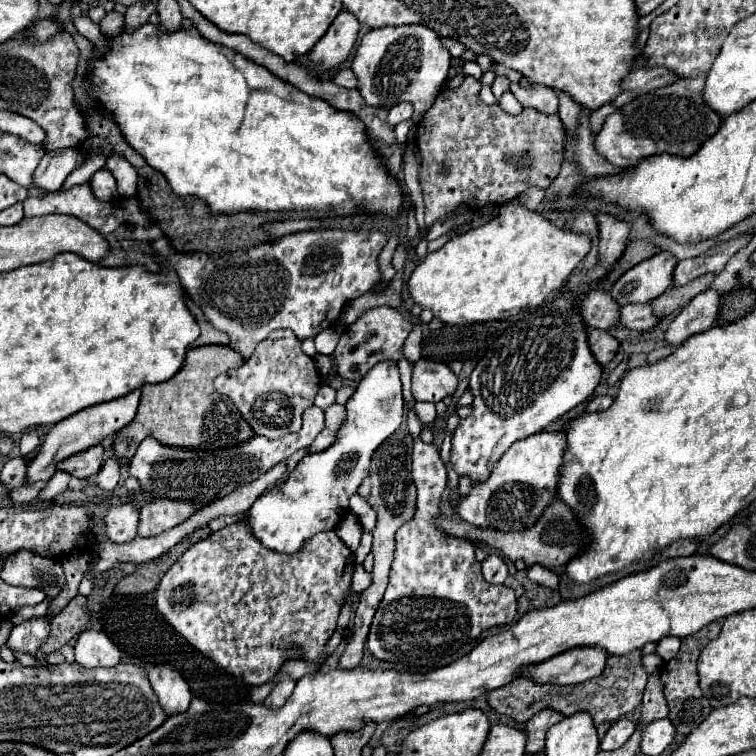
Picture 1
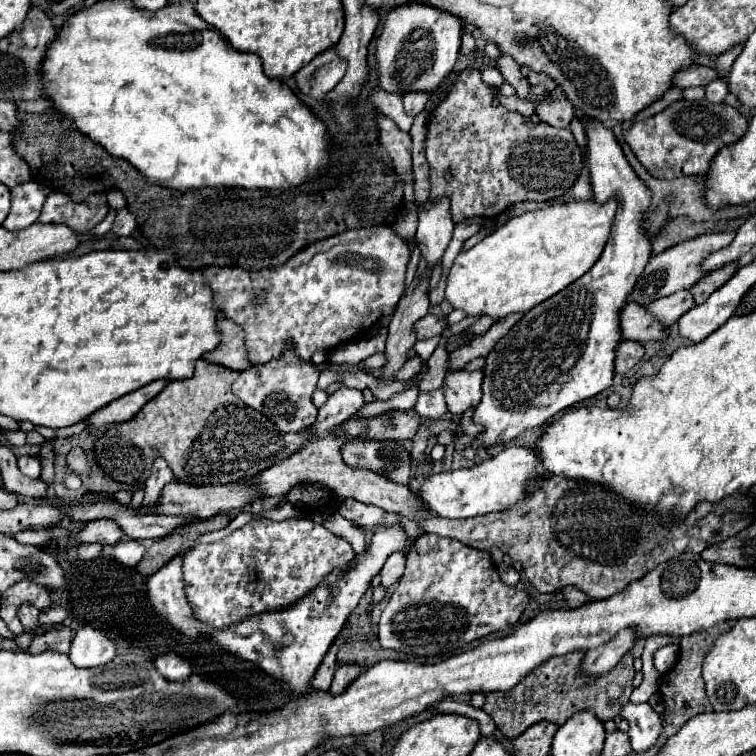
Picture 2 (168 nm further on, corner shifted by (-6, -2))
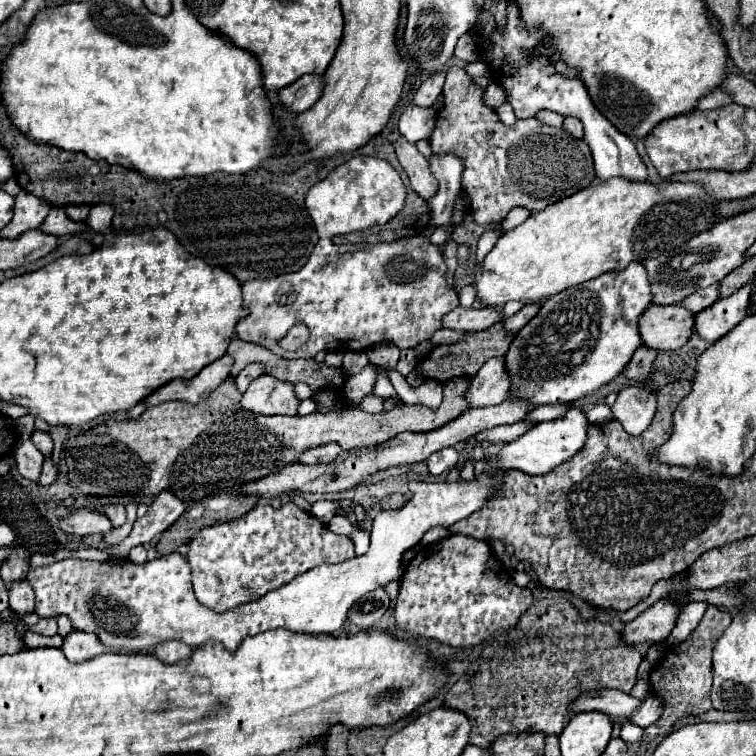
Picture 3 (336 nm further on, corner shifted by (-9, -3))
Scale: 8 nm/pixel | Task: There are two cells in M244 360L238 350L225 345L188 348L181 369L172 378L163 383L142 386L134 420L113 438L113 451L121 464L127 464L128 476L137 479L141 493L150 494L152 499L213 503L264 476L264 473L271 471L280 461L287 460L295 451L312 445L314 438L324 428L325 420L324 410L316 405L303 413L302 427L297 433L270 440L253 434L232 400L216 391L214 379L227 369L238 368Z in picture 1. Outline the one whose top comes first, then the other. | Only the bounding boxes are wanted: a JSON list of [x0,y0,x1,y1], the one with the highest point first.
[[113,345,253,464],[128,405,324,503]]

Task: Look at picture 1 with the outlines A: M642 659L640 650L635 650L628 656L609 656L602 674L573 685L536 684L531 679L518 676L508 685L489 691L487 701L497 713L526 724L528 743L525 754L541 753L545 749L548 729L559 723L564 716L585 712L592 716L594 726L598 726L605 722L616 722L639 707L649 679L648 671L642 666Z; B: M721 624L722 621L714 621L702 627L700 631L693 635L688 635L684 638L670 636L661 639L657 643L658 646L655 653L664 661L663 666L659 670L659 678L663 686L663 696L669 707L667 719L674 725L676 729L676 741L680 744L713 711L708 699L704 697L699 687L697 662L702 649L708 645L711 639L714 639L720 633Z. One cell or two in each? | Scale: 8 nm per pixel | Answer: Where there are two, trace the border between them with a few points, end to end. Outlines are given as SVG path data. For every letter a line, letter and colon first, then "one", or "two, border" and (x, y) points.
A: two, border (565, 715), (559, 710), (547, 707), (538, 710), (524, 723)
B: two, border (681, 638), (677, 652), (664, 662)

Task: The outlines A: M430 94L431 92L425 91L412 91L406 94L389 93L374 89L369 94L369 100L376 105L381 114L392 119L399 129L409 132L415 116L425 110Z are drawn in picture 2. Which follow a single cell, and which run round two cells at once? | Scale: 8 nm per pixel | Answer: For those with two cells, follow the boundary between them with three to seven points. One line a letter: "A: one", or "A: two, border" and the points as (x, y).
A: two, border (405, 94), (402, 97), (403, 107), (410, 115), (414, 116)

